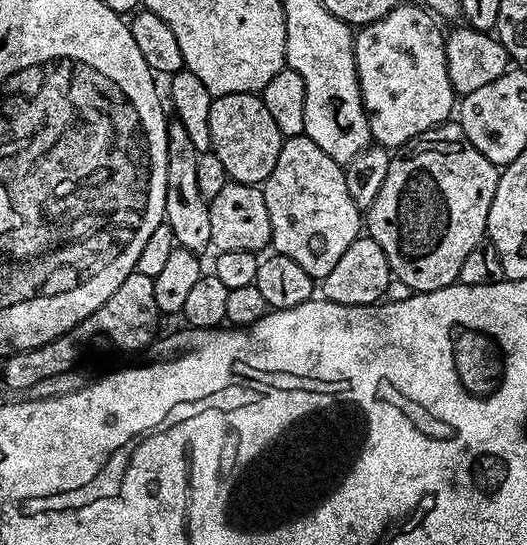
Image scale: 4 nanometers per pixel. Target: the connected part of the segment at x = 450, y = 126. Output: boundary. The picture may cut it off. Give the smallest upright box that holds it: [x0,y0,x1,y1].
[365,121,500,293]

